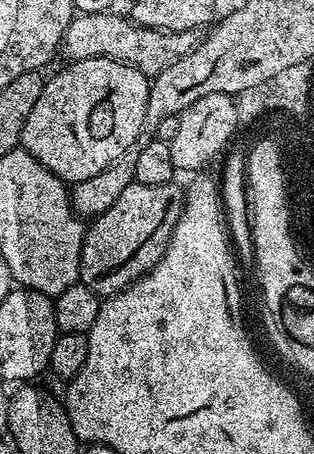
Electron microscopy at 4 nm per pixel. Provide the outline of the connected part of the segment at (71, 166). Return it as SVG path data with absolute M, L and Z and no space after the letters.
M106 57L74 61L66 66L62 73L46 80L43 95L39 95L31 115L27 115L21 145L39 163L43 163L43 167L47 167L62 181L72 183L99 175L103 167L115 163L123 151L137 144L137 136L143 127L143 115L147 111L150 78L133 65L124 65L121 61Z

